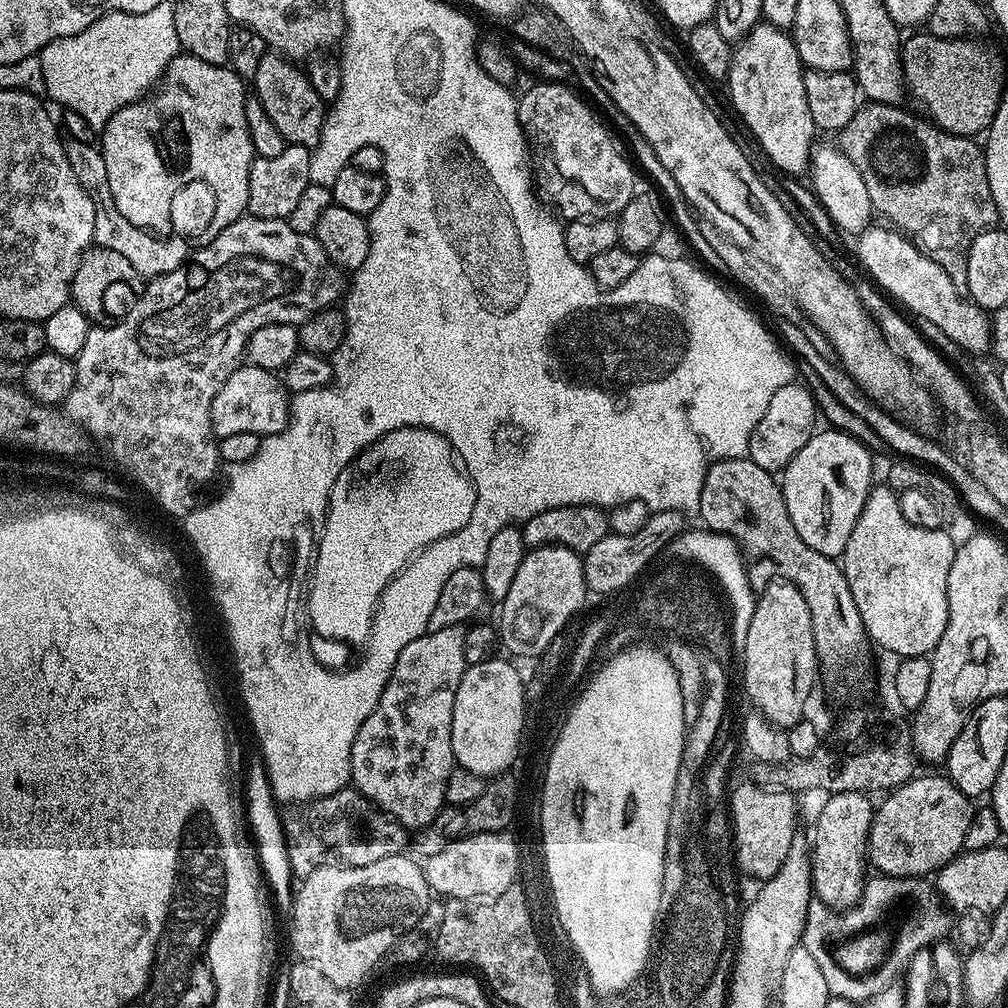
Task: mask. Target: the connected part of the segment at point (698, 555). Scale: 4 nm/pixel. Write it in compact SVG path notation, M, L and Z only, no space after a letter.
M705 528L698 530L684 530L669 543L671 548L676 548L680 556L692 556L692 560L704 560L712 570L702 570L712 584L722 584L728 588L728 596L732 596L732 604L736 604L736 640L732 634L732 644L724 636L724 672L732 672L732 659L735 652L743 651L746 642L746 633L750 626L750 620L753 618L753 606L755 604L755 591L749 586L747 571L743 565L743 557L732 540L720 532L710 532Z

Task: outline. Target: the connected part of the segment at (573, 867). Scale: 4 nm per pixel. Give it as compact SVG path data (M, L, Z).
M629 646L615 653L613 660L608 660L600 668L600 673L584 688L584 693L575 697L578 707L570 710L568 728L560 739L560 748L552 755L552 772L546 774L545 795L545 833L547 870L552 875L554 885L554 902L560 908L562 923L568 924L568 933L576 944L581 956L581 963L586 974L594 981L594 987L602 990L614 990L623 986L631 976L644 964L643 955L648 949L648 942L655 935L655 921L659 913L659 898L662 896L664 880L664 858L668 852L668 827L670 826L671 804L674 802L675 784L679 766L683 760L685 744L686 718L684 722L684 704L686 697L682 694L678 674L671 659L660 651L659 647L636 648Z

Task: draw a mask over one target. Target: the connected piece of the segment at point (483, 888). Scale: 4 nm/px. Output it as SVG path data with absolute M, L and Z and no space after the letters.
M483 832L450 842L446 850L427 857L422 867L428 887L435 895L437 892L444 900L470 900L475 892L500 892L508 884L515 867L515 852L506 836Z

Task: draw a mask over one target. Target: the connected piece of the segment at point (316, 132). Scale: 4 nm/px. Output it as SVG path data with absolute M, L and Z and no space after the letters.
M268 50L265 51L262 62L258 62L258 74L254 78L254 84L255 99L262 102L270 122L274 122L278 134L282 134L285 142L309 150L315 148L324 129L326 104L308 80L305 69L297 66L288 57Z

